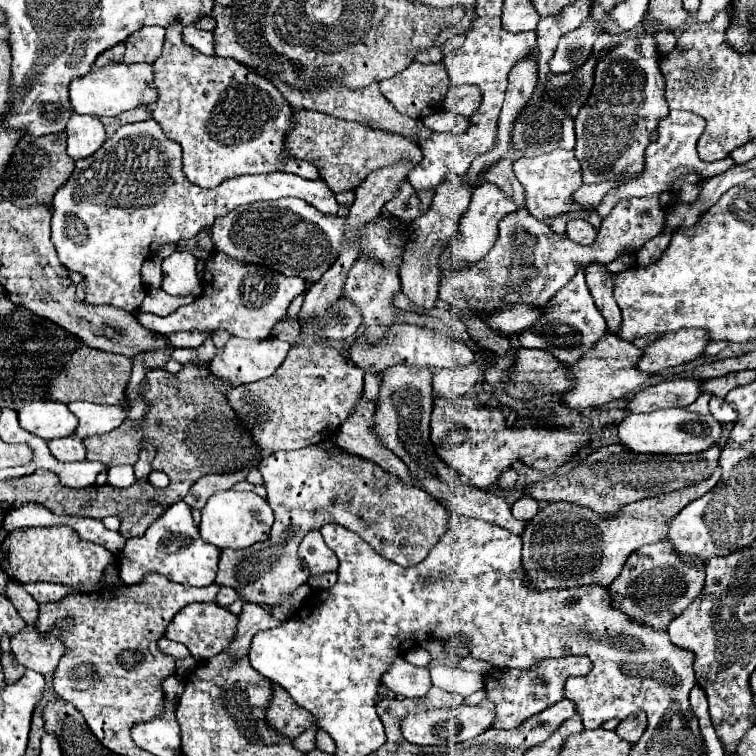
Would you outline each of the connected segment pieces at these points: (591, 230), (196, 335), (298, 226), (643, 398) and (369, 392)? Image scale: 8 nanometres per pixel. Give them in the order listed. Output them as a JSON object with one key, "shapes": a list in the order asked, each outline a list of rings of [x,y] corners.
{"shapes":[[[[576,218],[576,220],[568,222],[566,234],[568,234],[570,240],[574,240],[578,244],[592,244],[594,236],[596,236],[596,228],[590,222],[586,222],[582,218]]],[[[174,332],[174,334],[168,334],[168,340],[176,348],[196,348],[210,336],[212,332]]],[[[280,198],[270,202],[252,202],[246,206],[238,206],[230,214],[216,218],[212,226],[212,238],[216,250],[226,252],[228,256],[234,256],[242,262],[256,262],[256,264],[260,262],[274,268],[280,274],[300,276],[302,280],[310,282],[310,278],[320,278],[340,256],[344,240],[348,240],[346,222],[348,218],[336,214],[322,214],[320,210],[316,210],[314,206],[310,206],[300,198]]],[[[674,378],[658,386],[650,386],[632,396],[628,412],[654,412],[660,408],[686,408],[700,394],[706,380],[702,378]]],[[[364,370],[364,400],[376,404],[378,402],[378,388],[380,388],[380,372]]]]}

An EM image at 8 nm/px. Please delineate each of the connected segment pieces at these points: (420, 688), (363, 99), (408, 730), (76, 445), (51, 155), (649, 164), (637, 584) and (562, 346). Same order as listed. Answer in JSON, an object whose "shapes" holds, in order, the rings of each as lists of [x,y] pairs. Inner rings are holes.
{"shapes":[[[[396,656],[392,660],[392,664],[388,666],[380,684],[386,686],[388,690],[392,690],[394,694],[402,694],[404,698],[424,698],[432,686],[428,668],[414,666],[414,664],[406,662],[404,656]]],[[[266,76],[270,78],[278,90],[286,96],[286,100],[296,108],[304,108],[304,110],[316,110],[316,112],[324,112],[324,114],[330,114],[334,118],[340,118],[340,120],[352,120],[352,122],[360,122],[360,124],[366,124],[374,130],[384,130],[384,132],[396,132],[396,134],[402,134],[406,138],[410,138],[414,144],[422,144],[430,138],[432,130],[426,128],[422,124],[422,120],[414,120],[410,116],[404,116],[400,112],[396,112],[396,108],[382,96],[382,92],[378,90],[378,84],[370,84],[368,88],[362,88],[362,90],[348,90],[348,88],[342,88],[342,86],[332,86],[332,88],[324,88],[324,90],[312,90],[312,92],[300,92],[298,88],[290,88],[286,84],[282,84],[278,78],[274,76]]],[[[458,706],[458,708],[434,708],[434,710],[414,710],[408,712],[402,720],[402,736],[412,742],[412,744],[420,744],[420,746],[450,746],[456,742],[466,742],[476,738],[478,734],[482,734],[484,730],[488,730],[494,722],[496,712],[484,706]]],[[[74,436],[48,440],[48,448],[62,462],[76,462],[76,460],[84,460],[86,458],[86,448],[84,448],[82,440],[74,438]]],[[[24,134],[10,158],[10,164],[4,174],[4,184],[2,184],[2,196],[8,200],[14,200],[20,208],[26,208],[38,200],[50,206],[50,200],[54,192],[68,180],[70,172],[74,170],[74,160],[66,154],[66,134],[46,134],[46,136],[28,136]]],[[[670,110],[670,114],[666,118],[662,118],[662,122],[658,124],[660,138],[654,144],[650,144],[650,148],[646,148],[644,170],[634,180],[628,180],[622,186],[610,190],[602,198],[602,202],[598,206],[594,206],[594,212],[600,218],[606,218],[612,212],[614,204],[618,204],[624,198],[640,198],[640,196],[662,194],[662,192],[678,192],[688,182],[696,184],[696,182],[706,180],[708,176],[722,174],[728,168],[732,168],[734,160],[730,156],[722,158],[718,162],[704,162],[704,160],[698,158],[698,154],[696,154],[696,142],[698,142],[698,136],[704,132],[705,126],[705,120],[702,120],[698,114],[682,112],[682,110]]],[[[662,540],[656,544],[646,544],[638,548],[638,552],[630,554],[628,564],[608,586],[608,592],[612,606],[630,616],[630,620],[664,632],[668,624],[702,594],[704,576],[706,562],[696,560],[696,564],[688,564],[682,556],[678,556],[678,552],[674,552],[674,544],[670,540]]],[[[578,272],[578,276],[574,276],[574,280],[570,280],[548,304],[550,308],[546,308],[544,320],[534,328],[522,332],[520,344],[524,348],[548,350],[560,362],[566,362],[572,366],[606,334],[606,320],[594,306],[594,300],[586,288],[584,272]]]]}

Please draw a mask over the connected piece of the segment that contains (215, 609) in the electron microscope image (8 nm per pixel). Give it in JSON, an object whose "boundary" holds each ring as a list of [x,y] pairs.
{"boundary":[[[194,602],[190,606],[184,606],[176,614],[176,618],[168,626],[166,638],[182,642],[196,660],[208,660],[208,658],[224,652],[230,646],[230,642],[236,636],[236,628],[238,628],[238,616],[236,614],[228,612],[226,608],[222,608],[222,606],[214,604],[214,602],[212,604]]]}

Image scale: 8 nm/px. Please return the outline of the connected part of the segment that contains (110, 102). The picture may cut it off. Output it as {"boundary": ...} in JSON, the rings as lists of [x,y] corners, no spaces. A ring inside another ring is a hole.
{"boundary":[[[108,64],[104,68],[92,68],[86,76],[74,78],[68,86],[72,112],[92,116],[118,116],[124,110],[136,106],[148,106],[156,102],[156,92],[150,86],[152,66],[150,64]]]}

